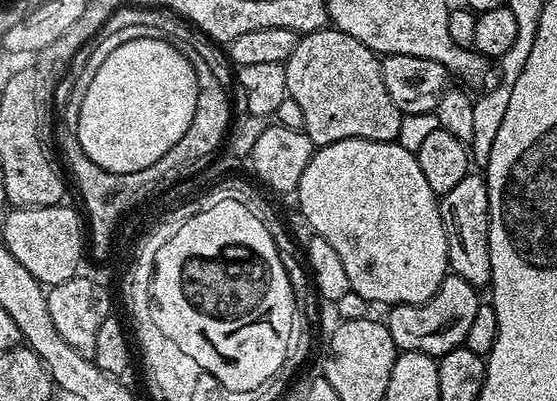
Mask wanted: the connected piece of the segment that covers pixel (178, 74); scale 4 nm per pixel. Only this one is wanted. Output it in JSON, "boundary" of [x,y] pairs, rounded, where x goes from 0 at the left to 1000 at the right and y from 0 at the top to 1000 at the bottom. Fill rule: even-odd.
{"boundary":[[[246,90],[205,120],[205,130],[190,140],[183,170],[169,180],[169,200],[162,200],[147,237],[147,289],[140,289],[135,337],[147,379],[183,421],[205,431],[248,429],[298,389],[298,379],[327,349],[334,319],[341,319],[341,299],[348,299],[354,259],[355,200],[339,137],[285,90]]]}

